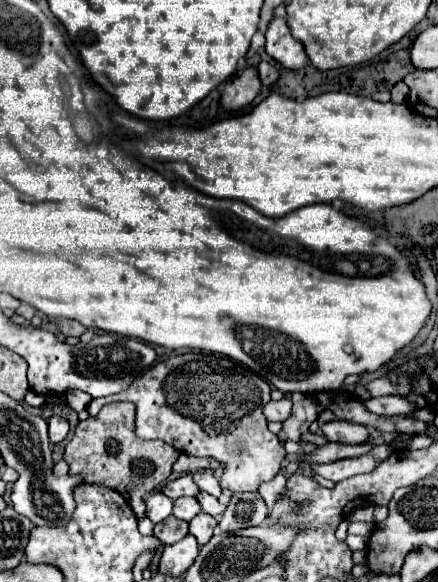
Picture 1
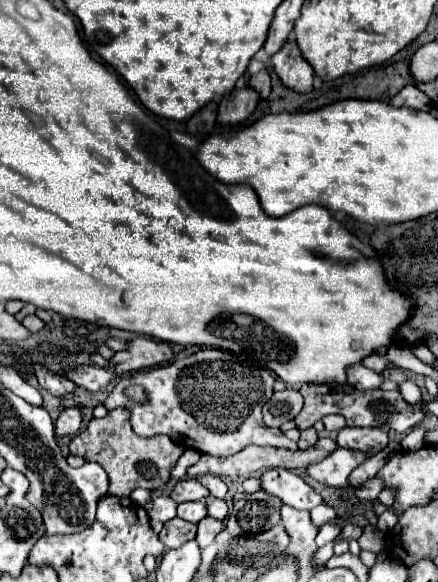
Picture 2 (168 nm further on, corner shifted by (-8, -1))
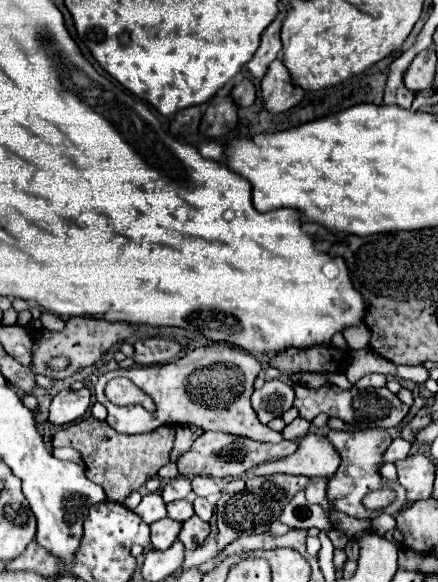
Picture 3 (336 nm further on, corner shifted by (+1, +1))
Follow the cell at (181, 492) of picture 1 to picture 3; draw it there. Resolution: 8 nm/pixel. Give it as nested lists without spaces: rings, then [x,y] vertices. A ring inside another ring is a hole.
[[[178,476],[178,478],[172,478],[172,480],[166,480],[164,486],[162,486],[162,500],[168,504],[168,502],[174,502],[174,500],[182,500],[182,498],[188,498],[192,494],[192,486],[190,486],[190,480],[184,478],[184,476]]]

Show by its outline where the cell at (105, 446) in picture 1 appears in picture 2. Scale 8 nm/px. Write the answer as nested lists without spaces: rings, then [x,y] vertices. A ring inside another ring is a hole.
[[[117,408],[105,418],[93,418],[85,432],[73,436],[69,450],[73,456],[81,456],[87,462],[97,462],[109,476],[109,494],[111,496],[129,496],[135,488],[145,488],[149,492],[163,488],[169,482],[171,466],[185,452],[183,446],[175,444],[169,436],[155,440],[145,440],[131,430],[129,412]]]

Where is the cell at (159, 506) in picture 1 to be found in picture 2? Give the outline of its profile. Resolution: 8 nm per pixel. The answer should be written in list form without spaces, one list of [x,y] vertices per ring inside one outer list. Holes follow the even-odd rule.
[[[157,496],[153,498],[153,510],[151,510],[151,518],[167,522],[175,518],[175,510],[177,510],[177,502],[169,496]]]

